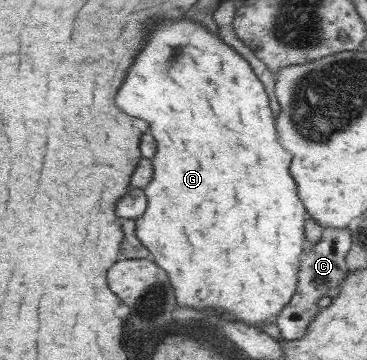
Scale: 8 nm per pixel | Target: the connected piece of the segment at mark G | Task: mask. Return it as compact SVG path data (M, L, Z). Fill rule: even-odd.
M179 17L177 21L161 21L161 25L157 25L157 29L153 29L153 33L149 35L145 49L141 51L141 57L137 57L137 65L129 69L129 77L125 79L125 85L117 95L117 105L121 105L121 109L129 115L145 119L159 141L159 151L153 159L155 177L147 187L148 208L141 217L135 219L138 227L136 236L152 253L153 261L161 265L165 273L169 273L169 281L173 281L173 289L177 289L177 305L201 309L201 311L229 313L236 322L255 326L256 329L261 329L267 321L273 321L273 318L269 318L277 315L295 293L295 283L298 282L299 253L303 247L305 209L303 209L303 202L295 193L297 191L295 182L291 174L287 173L287 165L292 155L277 143L275 119L271 115L265 89L261 81L253 75L247 61L241 55L237 55L229 45L221 43L217 35L209 33L203 25L191 21L189 17Z

